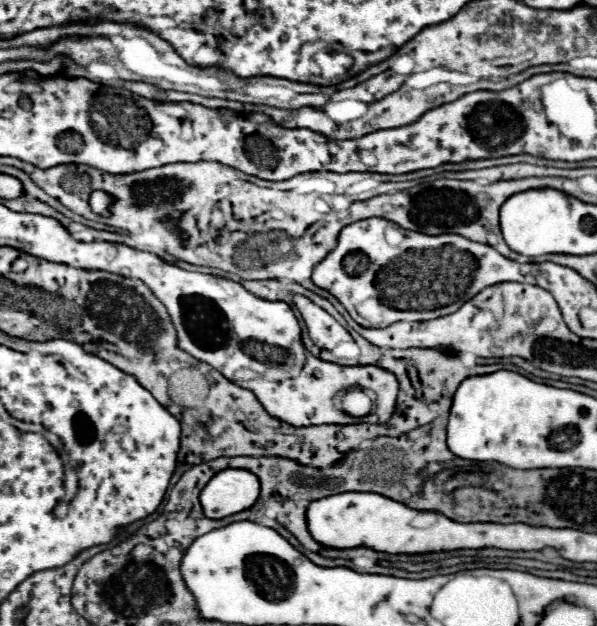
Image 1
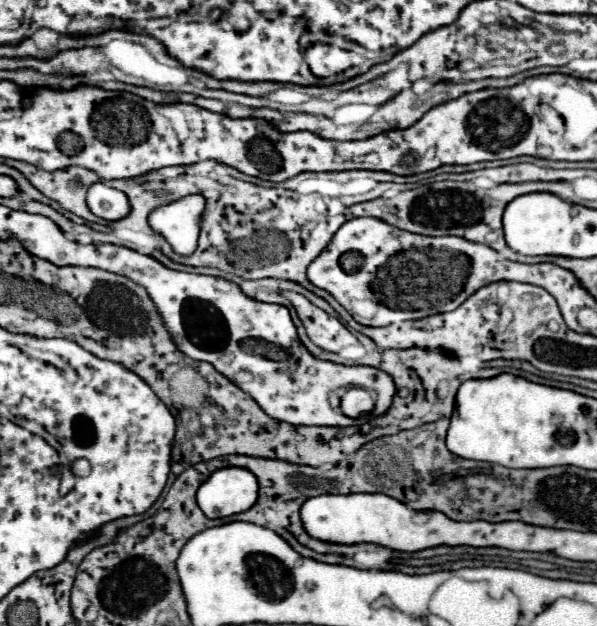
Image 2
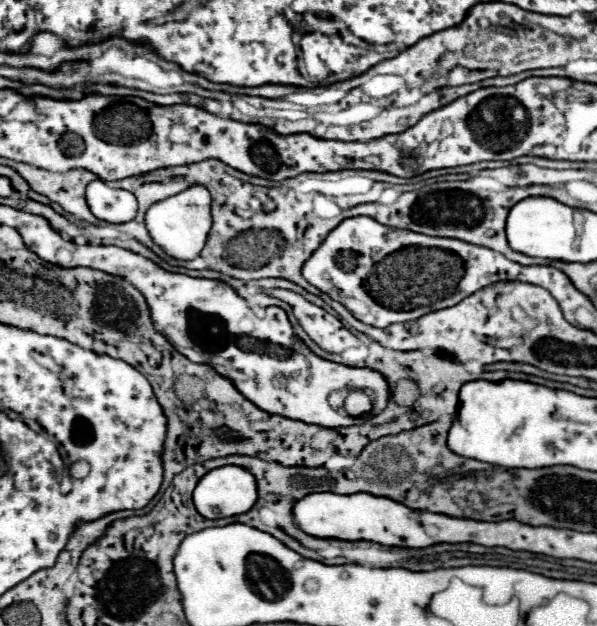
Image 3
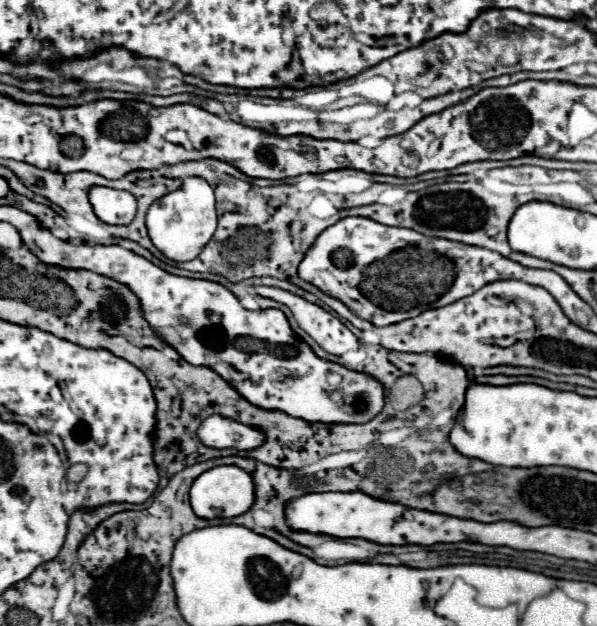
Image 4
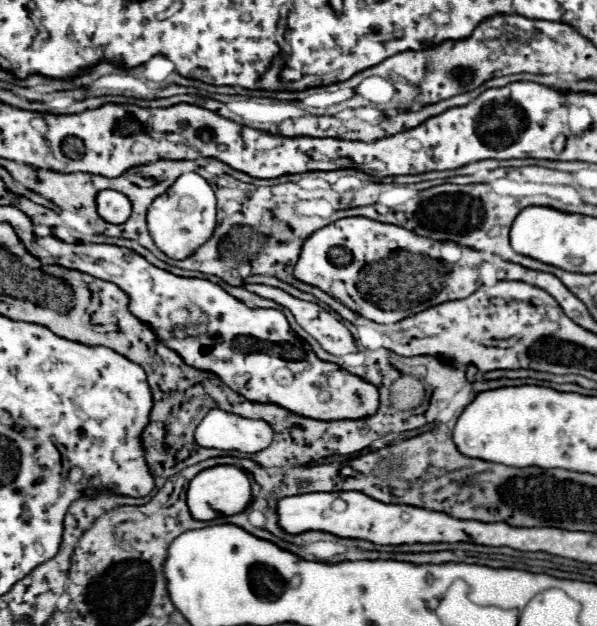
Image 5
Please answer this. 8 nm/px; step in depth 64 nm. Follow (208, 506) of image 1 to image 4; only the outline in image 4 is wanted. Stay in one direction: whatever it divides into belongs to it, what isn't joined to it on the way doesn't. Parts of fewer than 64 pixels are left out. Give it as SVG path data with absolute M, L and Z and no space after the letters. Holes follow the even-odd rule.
M216 466L200 474L190 490L190 504L200 518L234 518L248 512L254 504L254 480L238 466Z

